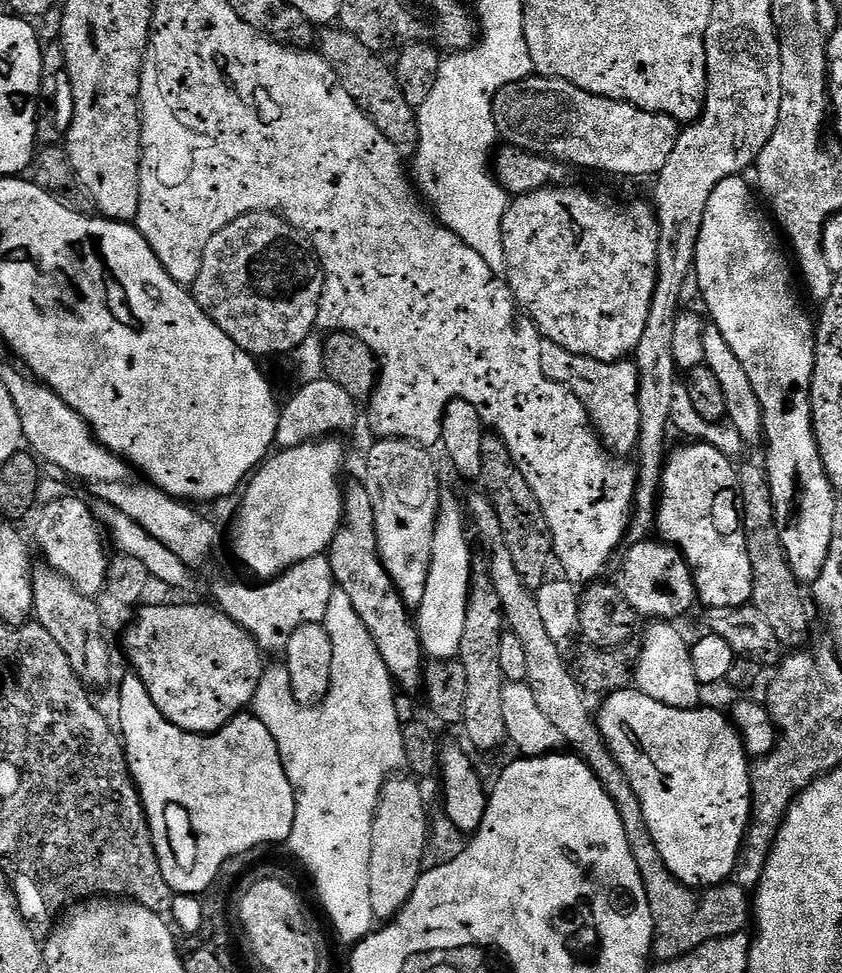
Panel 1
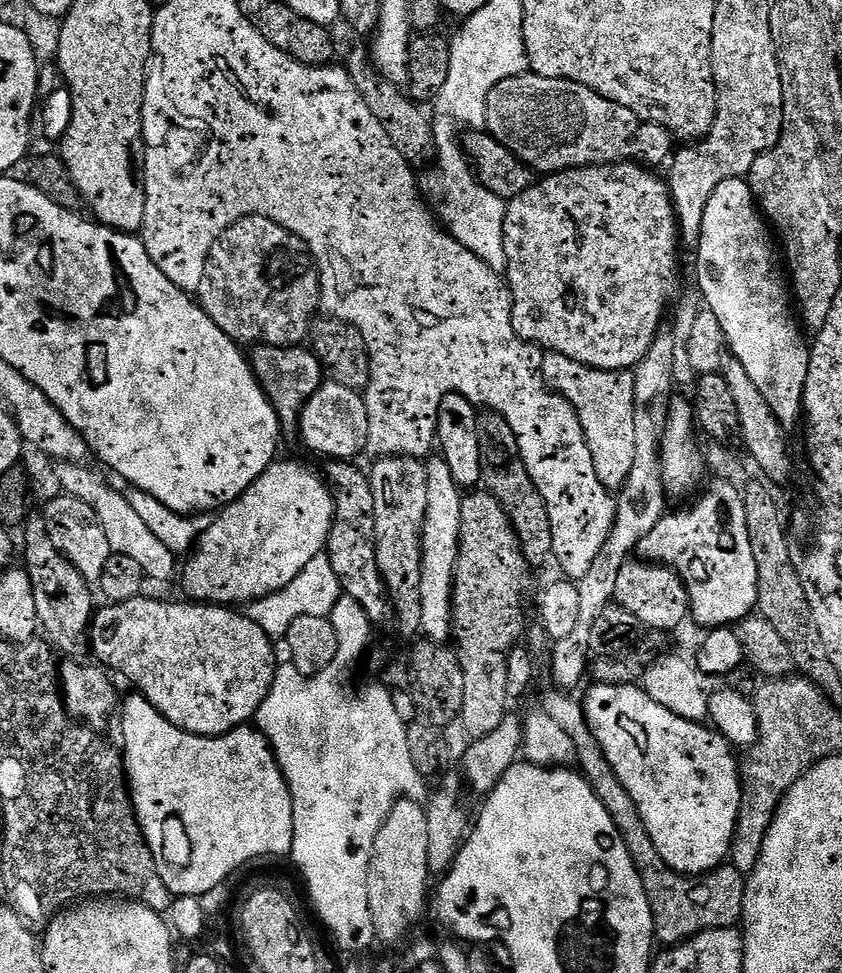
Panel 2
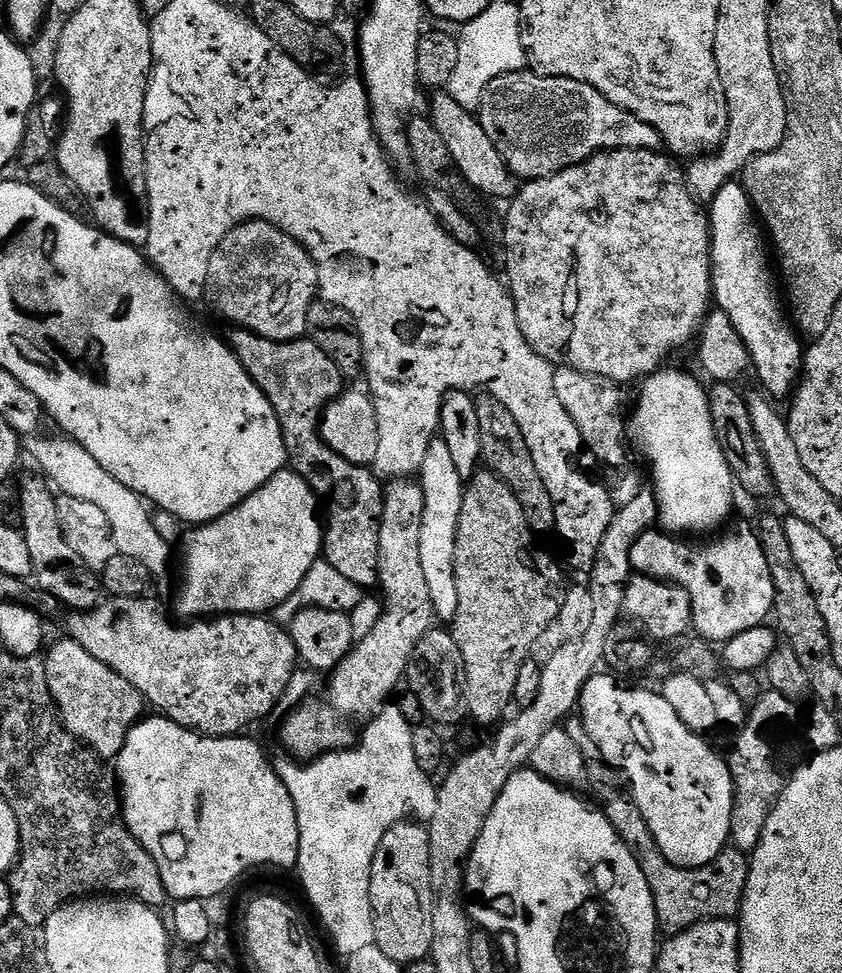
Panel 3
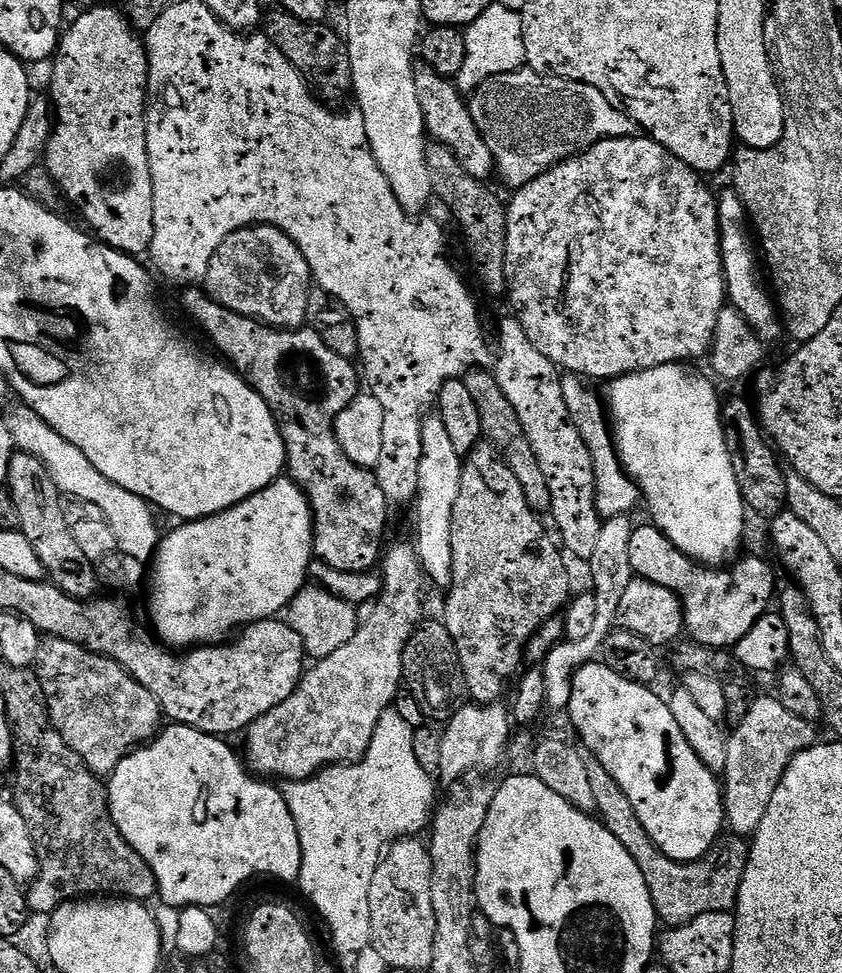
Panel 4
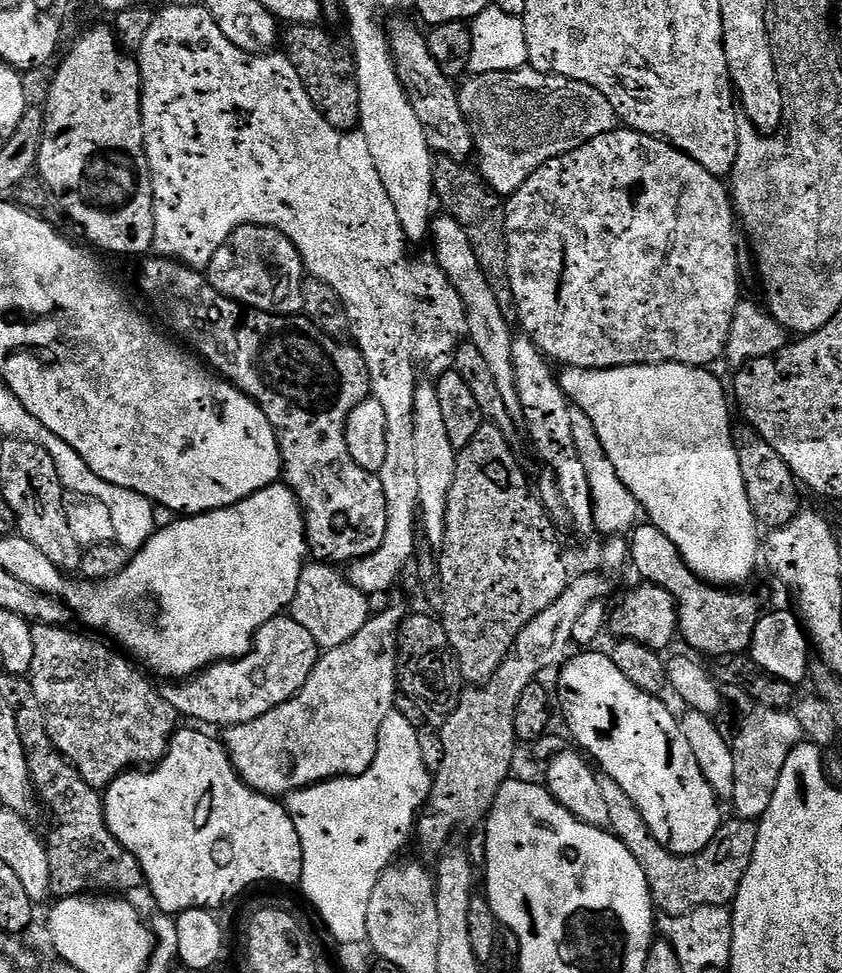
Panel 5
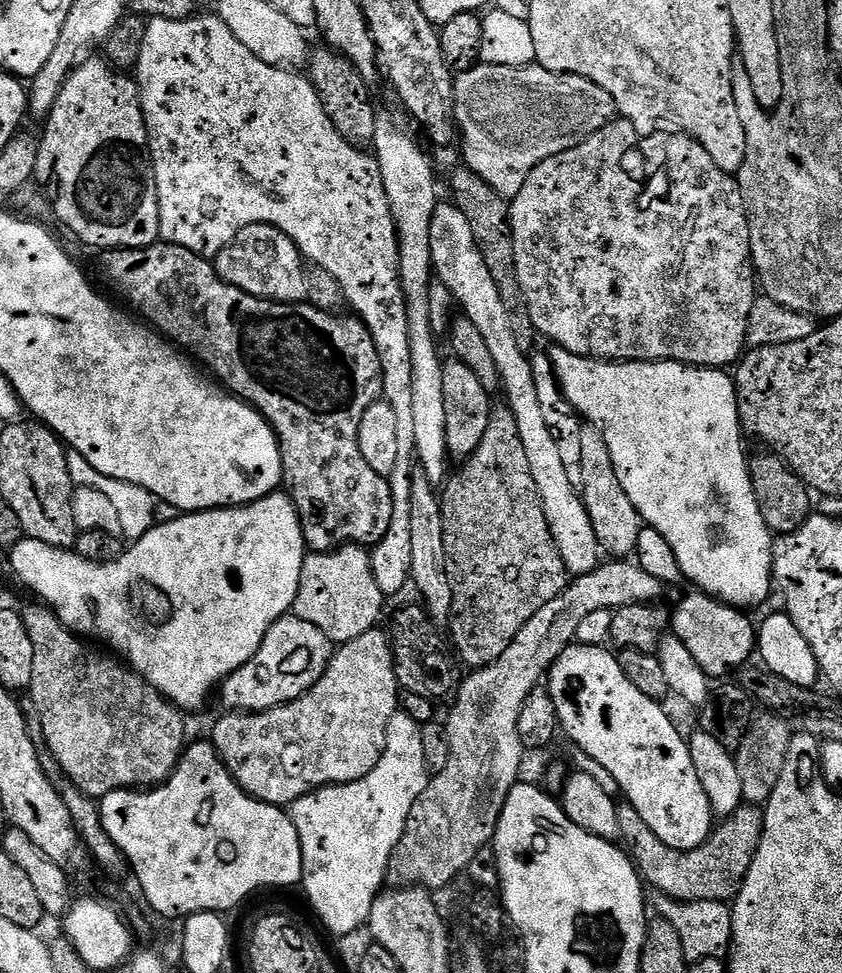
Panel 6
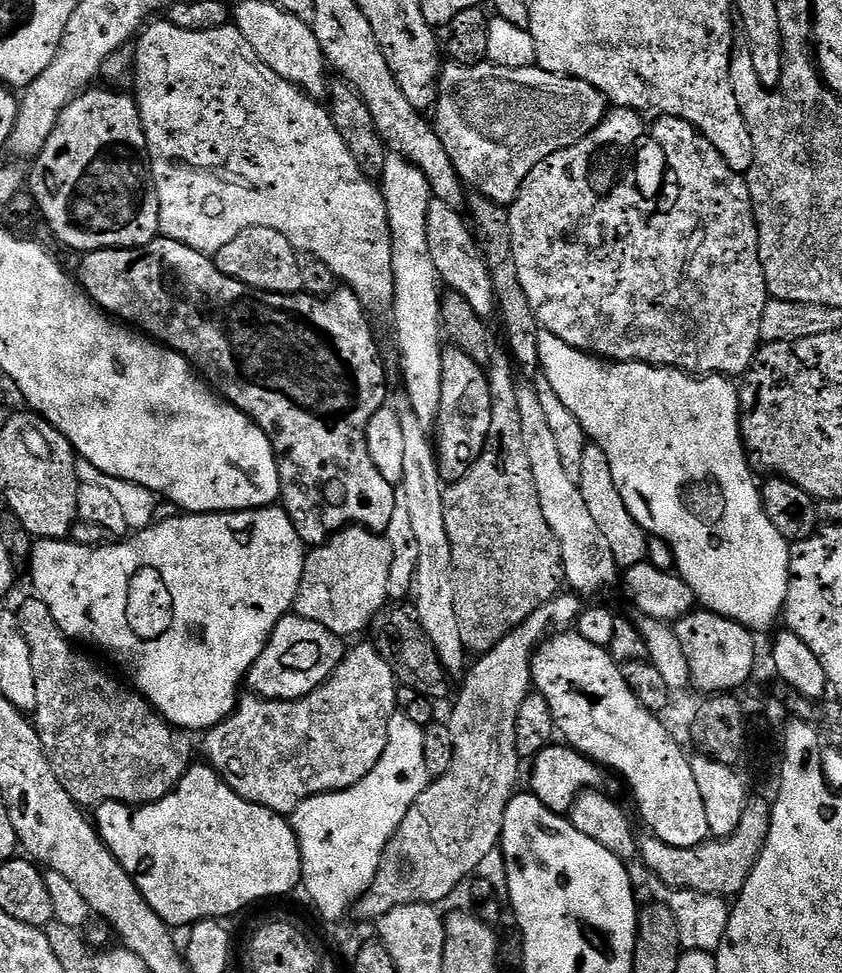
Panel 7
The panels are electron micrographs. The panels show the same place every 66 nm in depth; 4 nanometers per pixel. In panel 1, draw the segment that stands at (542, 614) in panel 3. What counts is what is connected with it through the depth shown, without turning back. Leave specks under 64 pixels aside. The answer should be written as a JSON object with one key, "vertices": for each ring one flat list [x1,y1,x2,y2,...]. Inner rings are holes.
{"vertices":[[484,570,477,571,469,589,467,620,458,659,466,669,466,682,469,683,461,725,471,744,478,750,494,750,507,739,502,703,506,681,497,659,505,624,503,608,500,607,500,598,492,585,491,575]]}

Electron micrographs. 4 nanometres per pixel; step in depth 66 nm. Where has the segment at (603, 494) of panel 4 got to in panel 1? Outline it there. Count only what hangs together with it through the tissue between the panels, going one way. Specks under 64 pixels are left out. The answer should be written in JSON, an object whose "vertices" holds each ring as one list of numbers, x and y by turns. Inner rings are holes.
{"vertices":[[541,339,542,374,548,380,566,386,586,406,588,417,600,435,600,442,609,453,629,452,635,449,640,437,642,414,638,410,638,382,640,375,631,359,614,362,598,362,598,358,586,358,582,354,574,354,566,350,566,346,558,346,558,342]]}

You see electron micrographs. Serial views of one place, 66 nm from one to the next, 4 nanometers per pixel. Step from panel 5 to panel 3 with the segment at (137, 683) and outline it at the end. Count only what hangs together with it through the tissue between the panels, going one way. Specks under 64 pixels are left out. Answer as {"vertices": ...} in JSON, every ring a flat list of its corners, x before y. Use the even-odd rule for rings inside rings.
{"vertices":[[61,638,52,649,50,648,47,649,48,656,43,657,43,662,46,666,46,682,50,686,50,694,56,704,60,723,71,736,75,736,81,745,91,748,101,760,115,761,126,742,129,730,145,715,146,701,143,694,134,686,130,686,130,682,126,682,122,674,106,666,106,662,98,662,98,658,86,654,86,650,78,646,78,642]]}

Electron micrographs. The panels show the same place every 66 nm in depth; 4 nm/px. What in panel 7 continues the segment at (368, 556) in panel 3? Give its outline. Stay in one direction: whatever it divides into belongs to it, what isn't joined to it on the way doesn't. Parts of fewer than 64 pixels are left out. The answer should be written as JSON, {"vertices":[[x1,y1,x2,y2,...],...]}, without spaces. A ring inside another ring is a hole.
{"vertices":[[157,238,151,240,146,246,141,248,107,248,106,250,98,250,97,252,89,252,83,257,84,260,80,264,80,276,78,275,78,283,83,288,88,299,95,302,96,307,101,308,103,312,108,313,109,316,115,318,117,321,123,322,128,326,135,326,141,333,147,334,153,341,159,342,163,347,172,348,178,354,182,354,188,359,189,364,193,369,198,370,199,375,203,377,205,381,227,403,233,404,238,410,242,410,252,421,257,424,259,428,266,434,266,438,270,438,272,448,276,452,276,461,278,462,278,474,280,475,280,498,279,503,282,505,285,514,290,518,290,522,294,522,294,530,298,530,298,538,306,546,319,546,325,544,328,541,330,534,335,534,340,531,341,528,347,528,349,526,359,526,361,528,367,528,370,532,377,534,387,533,390,526,390,518,394,518,394,506,398,499,397,489,390,482,386,482,386,478,382,478,382,474,378,474,378,466,374,466,374,458,370,458,370,450,368,449,368,427,370,426,370,418,374,418,374,414,378,414,378,410,385,407,386,401,384,400,388,396,388,388,384,385,384,364,380,361,380,348,376,345,376,336,372,333,372,324,368,321,369,313,366,311,365,306,361,300,352,293,352,289,347,286,337,287,336,291,329,292,326,296,309,296,307,294,285,294,282,292,260,292,256,288,250,287,248,284,238,282,234,278,230,278,226,274,222,274,218,270,215,259,211,255,194,250,190,246,186,246,182,242,177,240,170,240,167,238]]}

